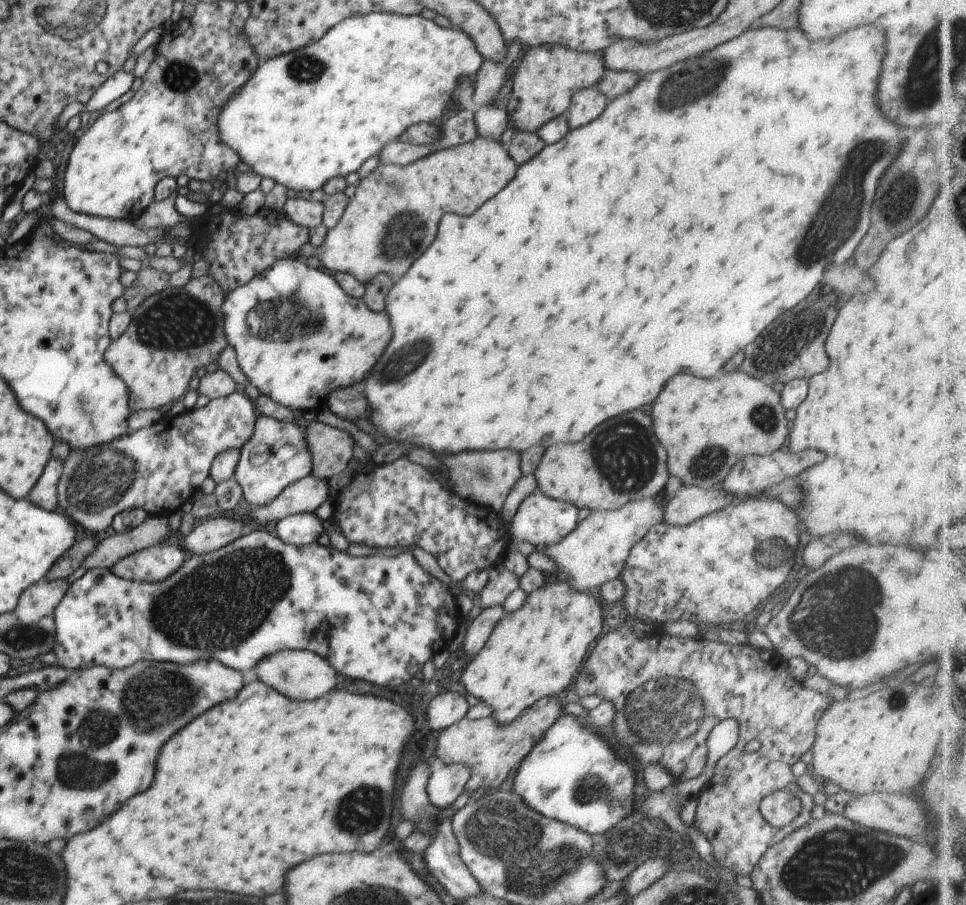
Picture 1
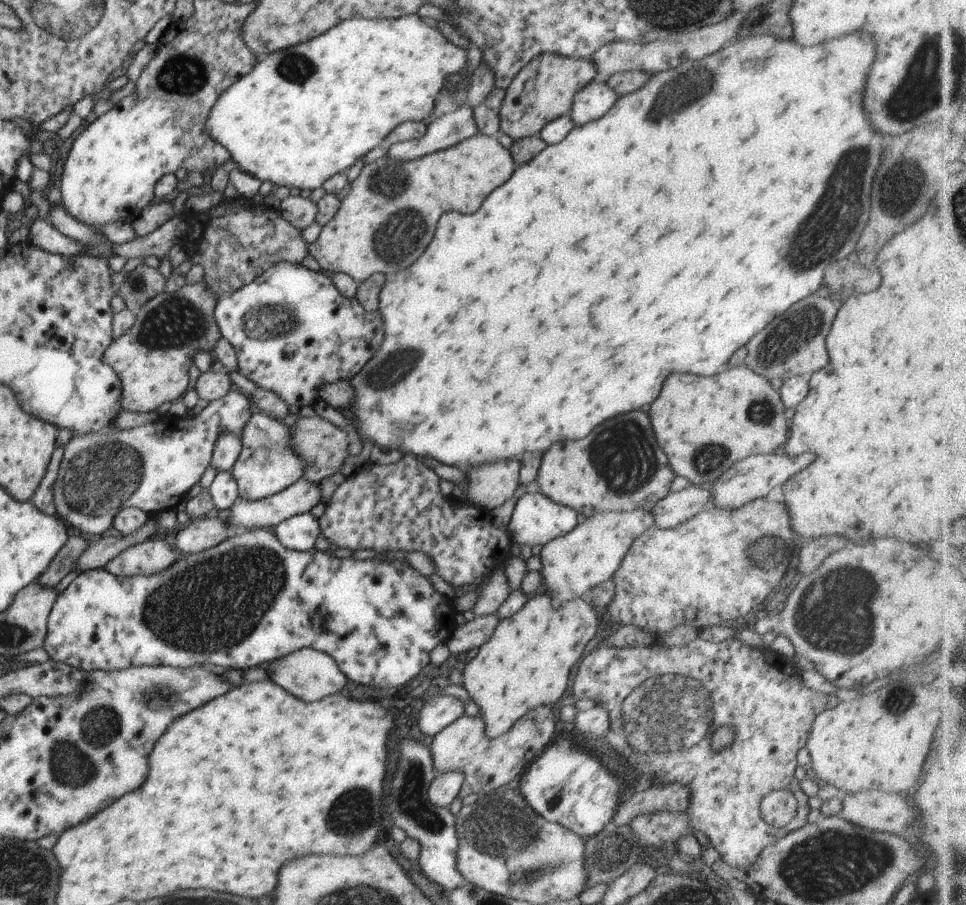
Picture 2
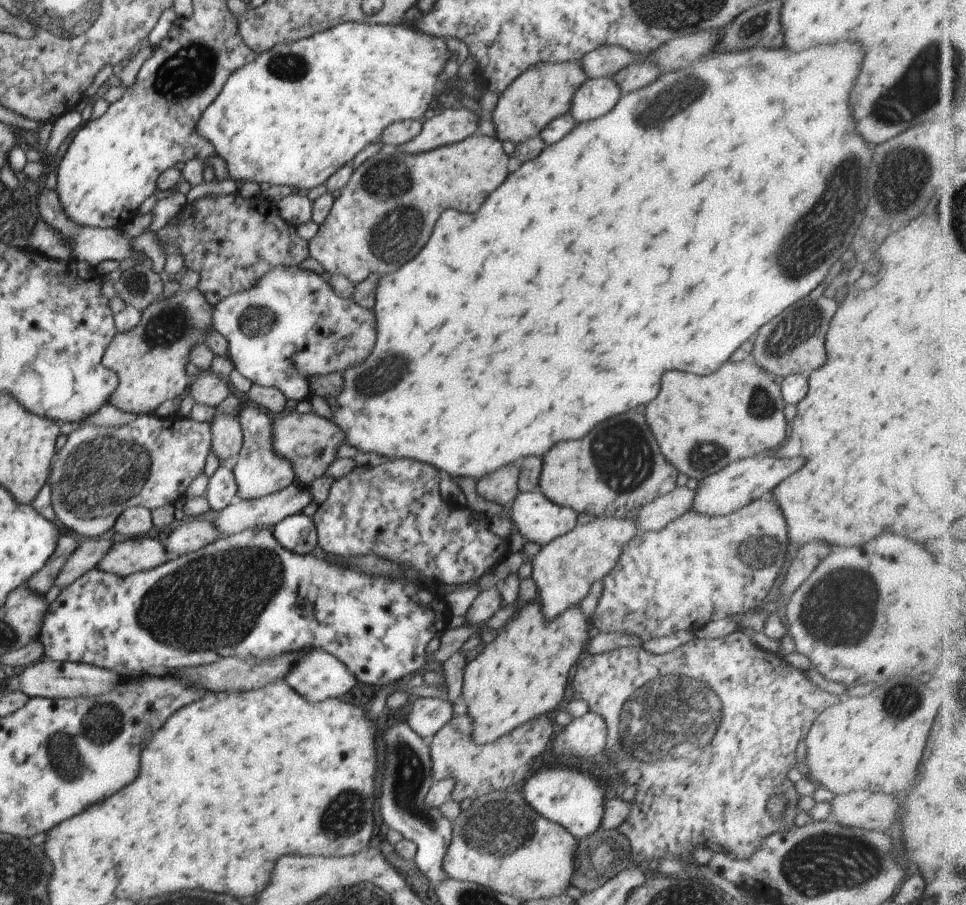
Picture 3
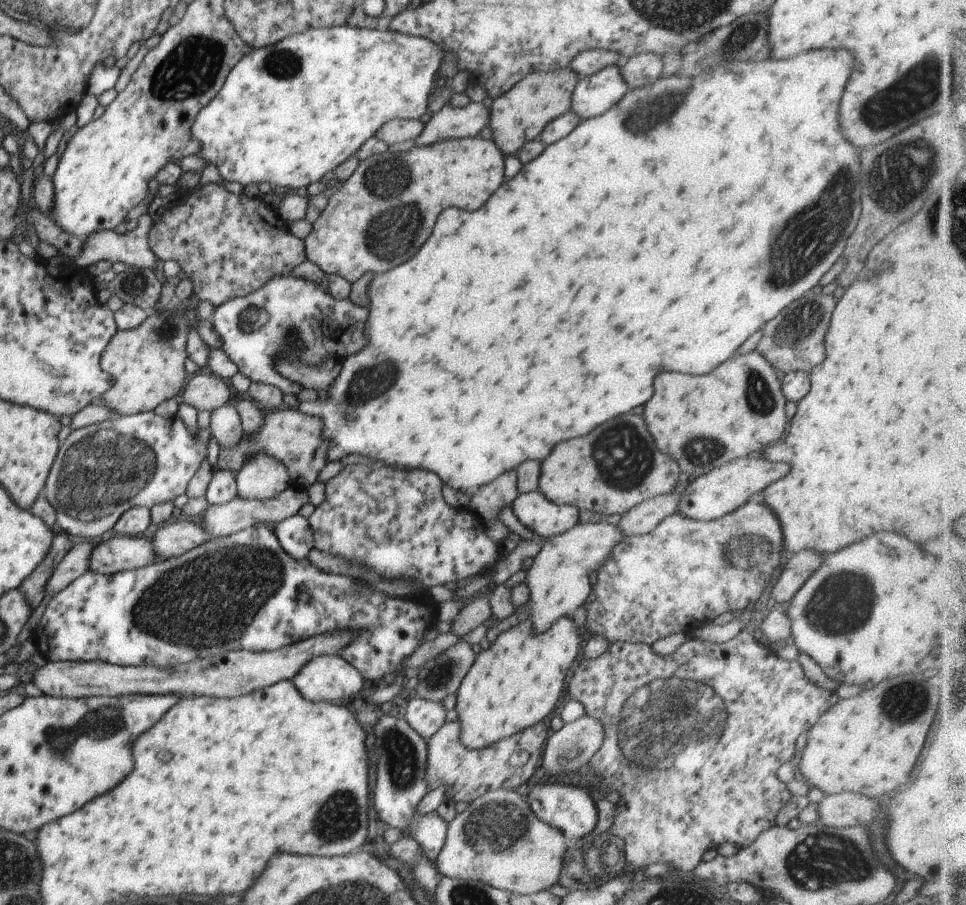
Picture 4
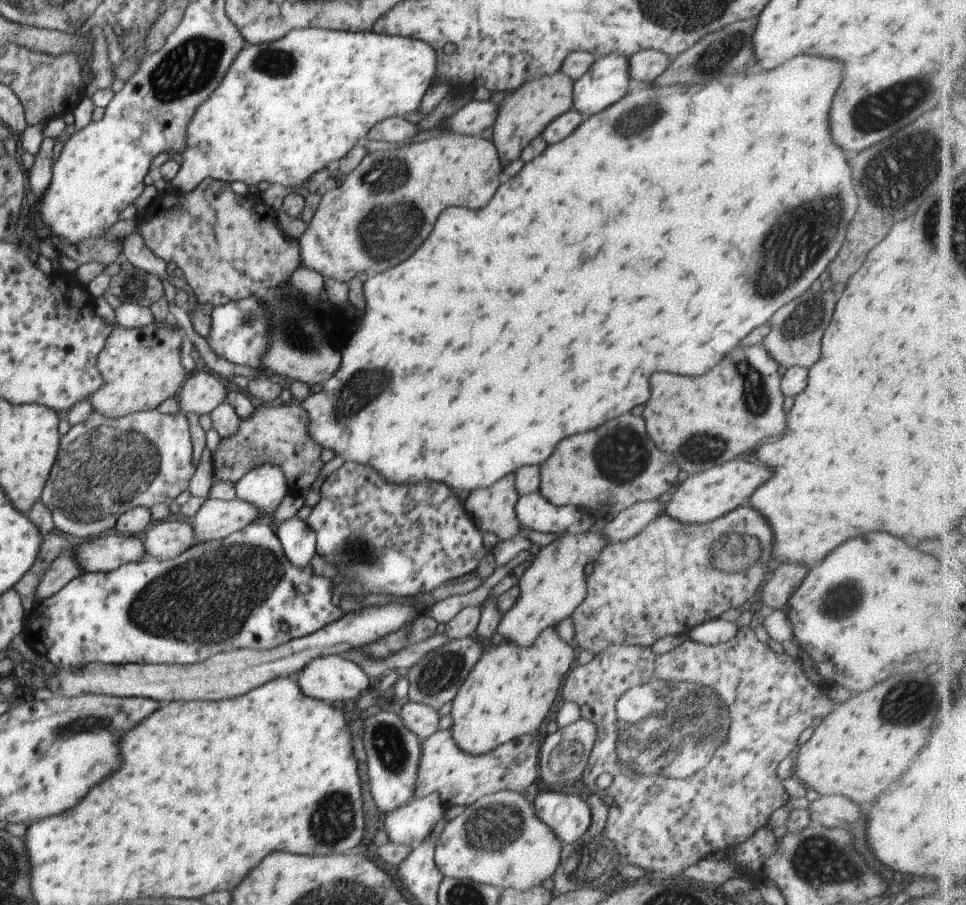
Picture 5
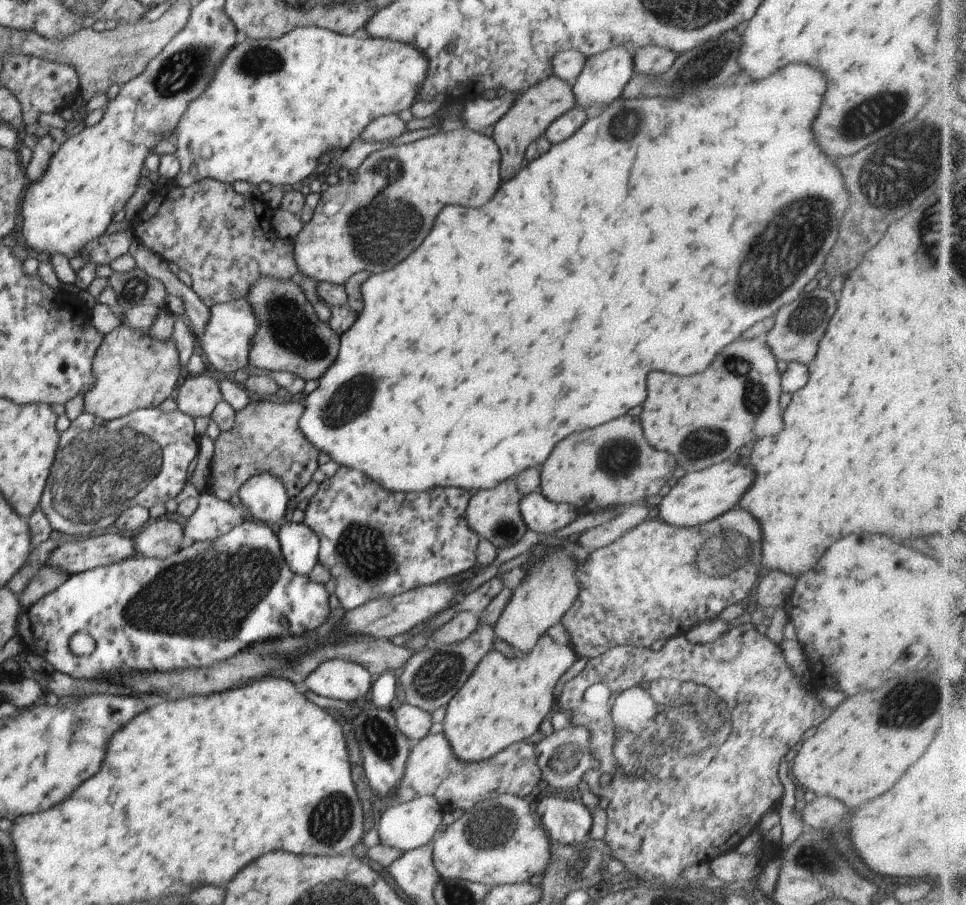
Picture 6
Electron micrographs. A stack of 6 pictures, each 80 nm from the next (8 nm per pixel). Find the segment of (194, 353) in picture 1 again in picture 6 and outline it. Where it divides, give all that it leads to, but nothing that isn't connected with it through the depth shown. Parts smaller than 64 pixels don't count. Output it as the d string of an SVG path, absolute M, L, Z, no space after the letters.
M124 324L105 334L93 358L94 386L83 395L85 410L105 421L117 419L138 409L160 406L174 392L182 374L176 343L156 340L145 330Z

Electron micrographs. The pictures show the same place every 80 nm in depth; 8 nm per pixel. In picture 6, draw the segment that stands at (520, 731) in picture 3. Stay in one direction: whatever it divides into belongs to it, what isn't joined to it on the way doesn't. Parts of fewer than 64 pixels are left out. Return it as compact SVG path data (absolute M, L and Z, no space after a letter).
M444 732L428 734L413 744L399 790L394 795L388 796L388 798L392 796L394 802L389 801L387 805L432 795L442 805L452 804L455 809L467 811L477 802L506 792L524 798L542 782L541 776L535 746L532 743L515 742L494 756L475 763L457 757Z

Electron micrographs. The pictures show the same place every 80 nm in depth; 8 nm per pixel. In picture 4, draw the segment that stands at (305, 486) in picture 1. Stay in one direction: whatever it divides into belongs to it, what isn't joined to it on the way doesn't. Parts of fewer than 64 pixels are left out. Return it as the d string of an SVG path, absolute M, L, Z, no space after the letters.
M290 484L287 489L271 499L243 499L237 496L234 500L223 505L209 505L202 514L204 519L200 524L210 538L227 537L257 524L266 525L267 522L275 524L291 516L298 515L298 510L307 502L309 502L307 491L304 488L298 488L296 485Z

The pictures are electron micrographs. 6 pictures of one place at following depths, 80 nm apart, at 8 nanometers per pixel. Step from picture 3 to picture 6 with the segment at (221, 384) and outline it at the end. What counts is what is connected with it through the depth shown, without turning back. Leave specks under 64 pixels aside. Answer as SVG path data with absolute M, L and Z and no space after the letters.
M205 373L189 375L181 385L175 398L177 408L193 419L198 416L210 417L216 405L223 400L219 383Z

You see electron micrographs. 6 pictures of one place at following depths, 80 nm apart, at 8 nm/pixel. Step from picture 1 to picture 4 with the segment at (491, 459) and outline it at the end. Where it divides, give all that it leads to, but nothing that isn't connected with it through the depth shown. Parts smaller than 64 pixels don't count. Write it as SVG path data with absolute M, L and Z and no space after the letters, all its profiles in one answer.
M512 469L473 491L469 510L474 510L485 523L490 519L497 519L499 510L503 506L511 506L518 495L517 472Z

